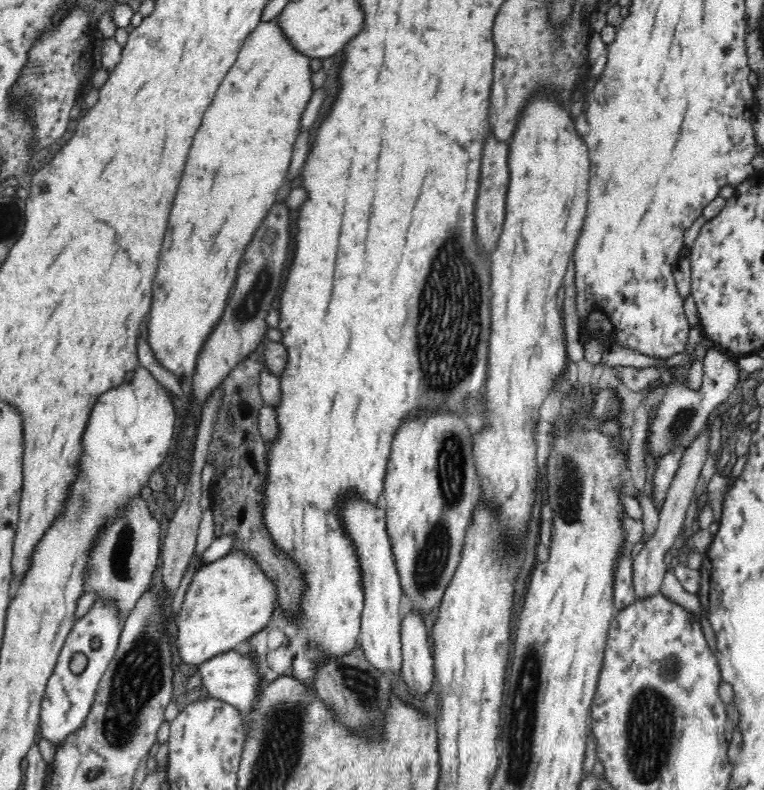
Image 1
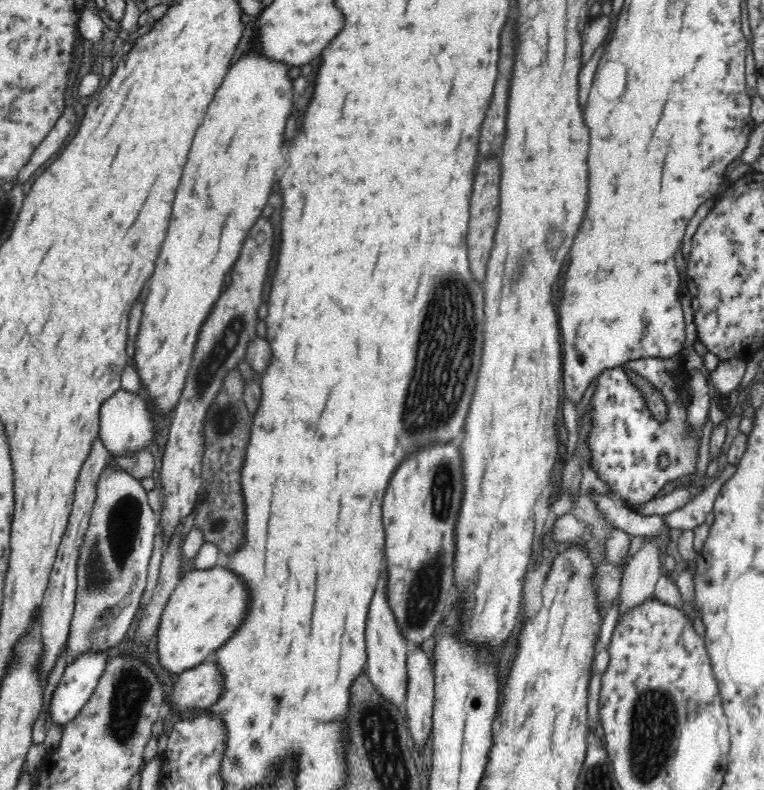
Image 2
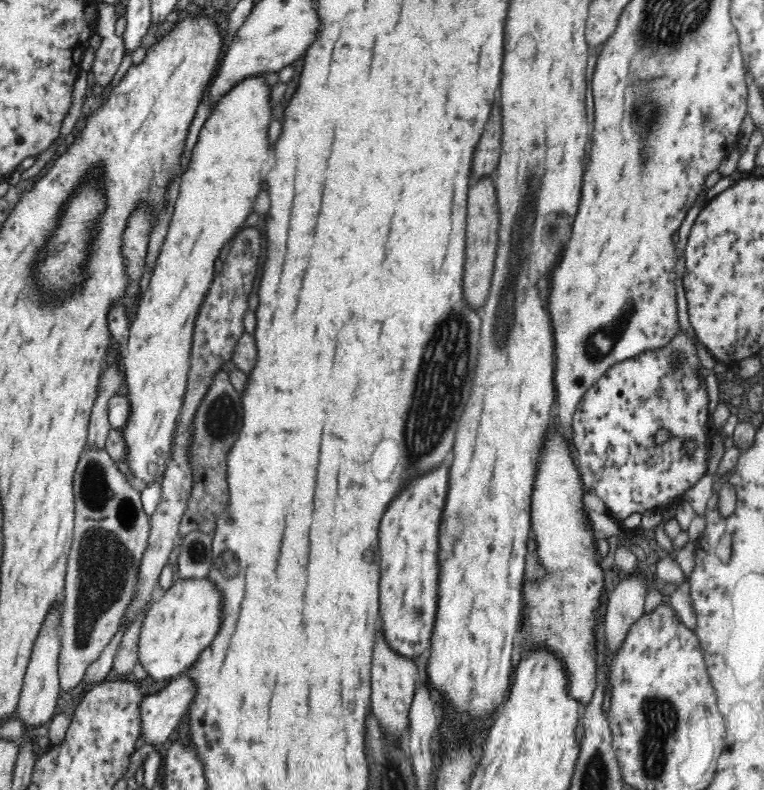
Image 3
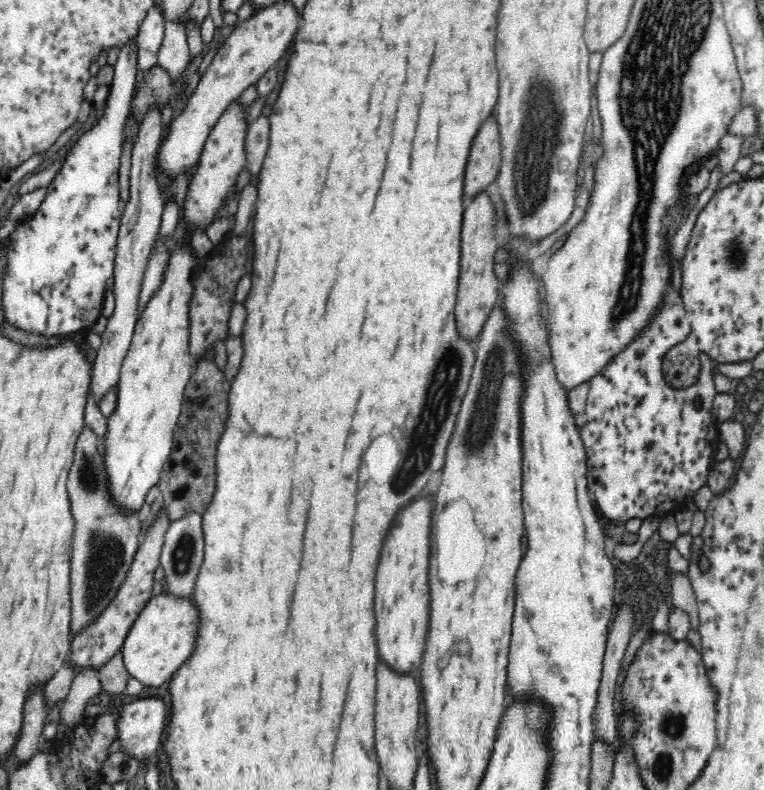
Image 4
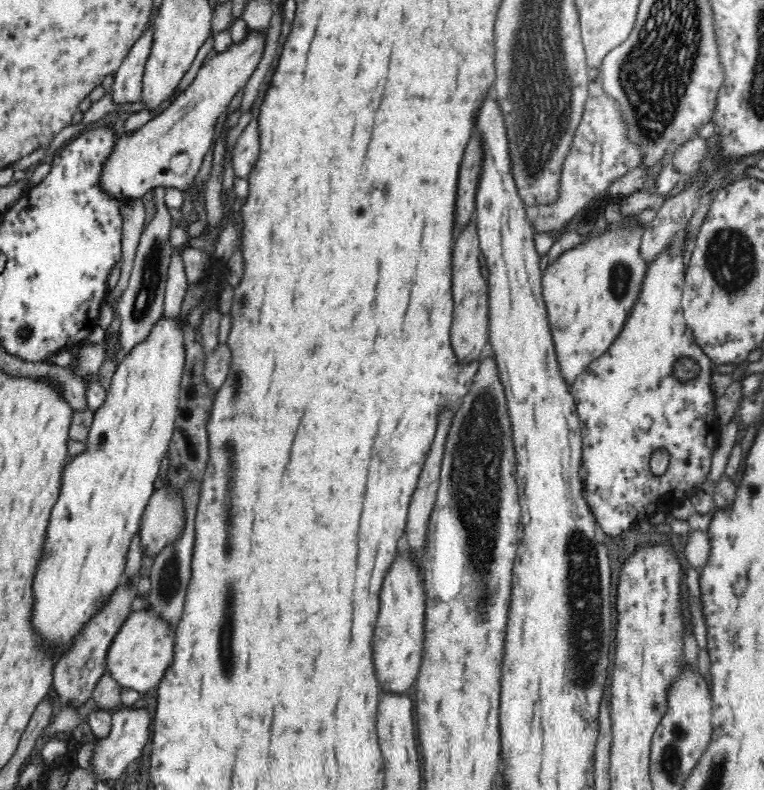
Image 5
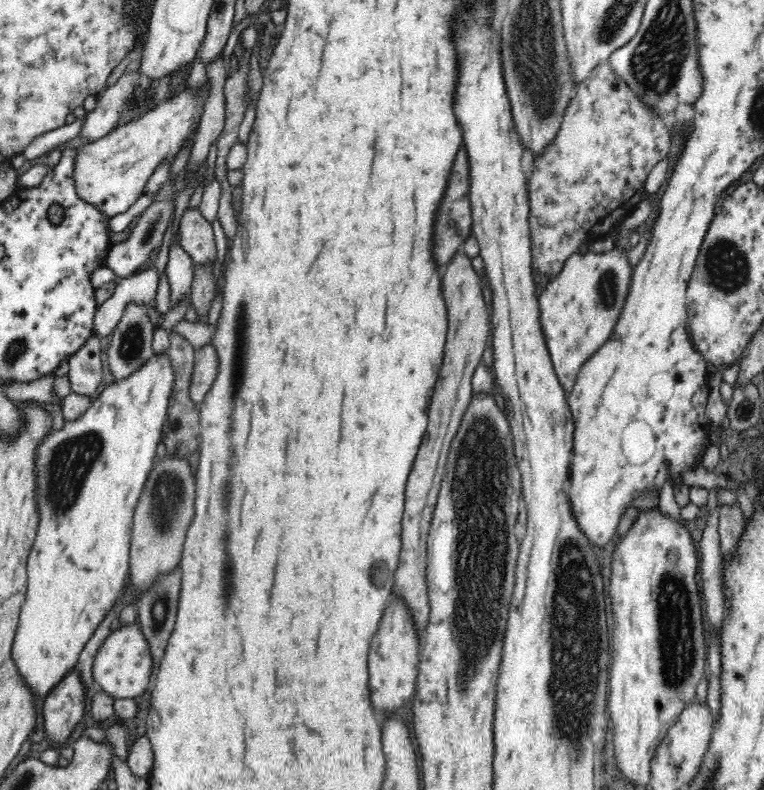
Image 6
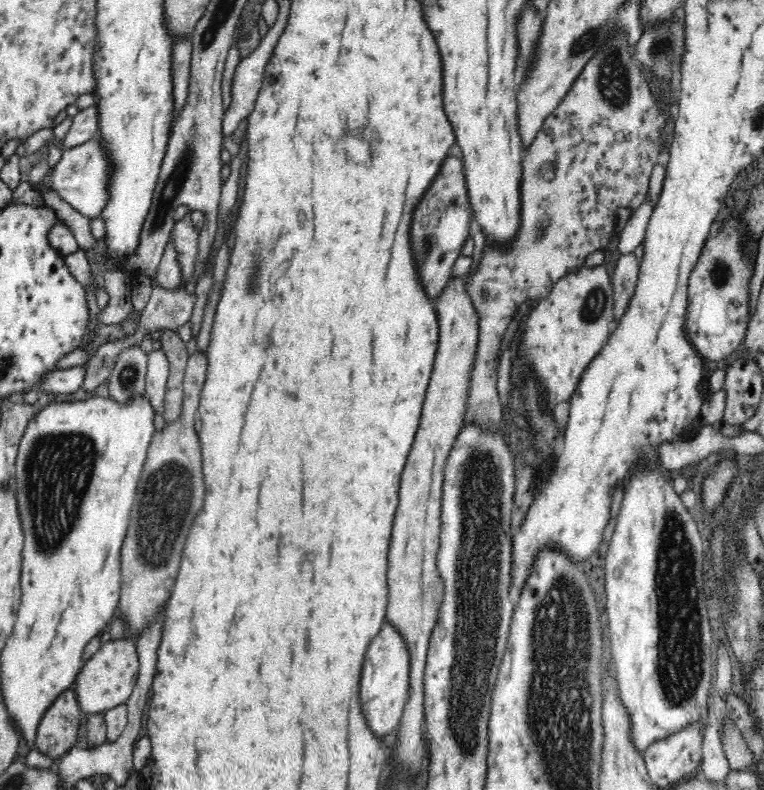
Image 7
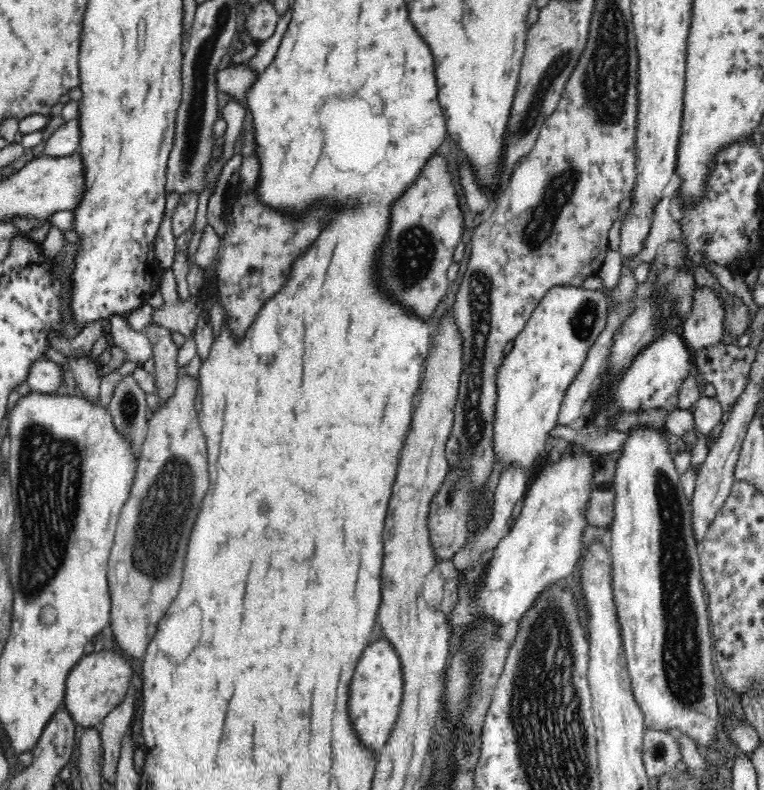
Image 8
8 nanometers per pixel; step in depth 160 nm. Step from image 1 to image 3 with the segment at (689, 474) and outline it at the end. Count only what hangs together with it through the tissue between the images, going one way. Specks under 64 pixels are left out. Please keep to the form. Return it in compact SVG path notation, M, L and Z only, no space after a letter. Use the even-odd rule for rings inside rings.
M640 574L620 582L609 596L604 616L606 654L609 660L617 655L632 625L644 615L646 590L646 576Z

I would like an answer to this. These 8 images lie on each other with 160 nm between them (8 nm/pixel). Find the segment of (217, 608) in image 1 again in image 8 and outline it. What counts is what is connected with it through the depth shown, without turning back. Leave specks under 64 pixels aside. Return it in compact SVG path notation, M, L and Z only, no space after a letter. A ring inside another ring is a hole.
M112 650L92 652L78 660L70 670L64 690L63 706L70 713L74 724L79 724L85 729L100 728L104 717L124 700L130 688L130 680L132 668L128 664L128 658L126 660Z

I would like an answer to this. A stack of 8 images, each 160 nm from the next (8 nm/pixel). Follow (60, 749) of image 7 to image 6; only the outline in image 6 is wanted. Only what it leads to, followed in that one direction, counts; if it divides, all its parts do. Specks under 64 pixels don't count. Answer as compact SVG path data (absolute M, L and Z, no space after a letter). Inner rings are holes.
M74 668L45 696L42 706L45 735L53 744L67 742L83 715L84 685Z

